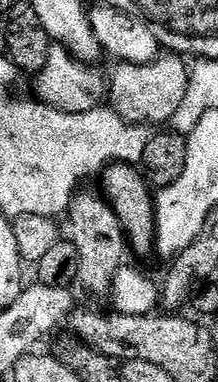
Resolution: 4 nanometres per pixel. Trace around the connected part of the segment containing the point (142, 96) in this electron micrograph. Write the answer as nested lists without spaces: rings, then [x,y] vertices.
[[[164,53],[146,66],[121,62],[115,68],[108,83],[111,108],[130,124],[158,127],[154,125],[171,122],[186,97],[189,79],[189,66],[181,56]]]

